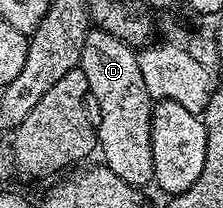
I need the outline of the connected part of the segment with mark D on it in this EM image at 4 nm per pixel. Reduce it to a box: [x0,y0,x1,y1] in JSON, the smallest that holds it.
[78,27,155,187]

